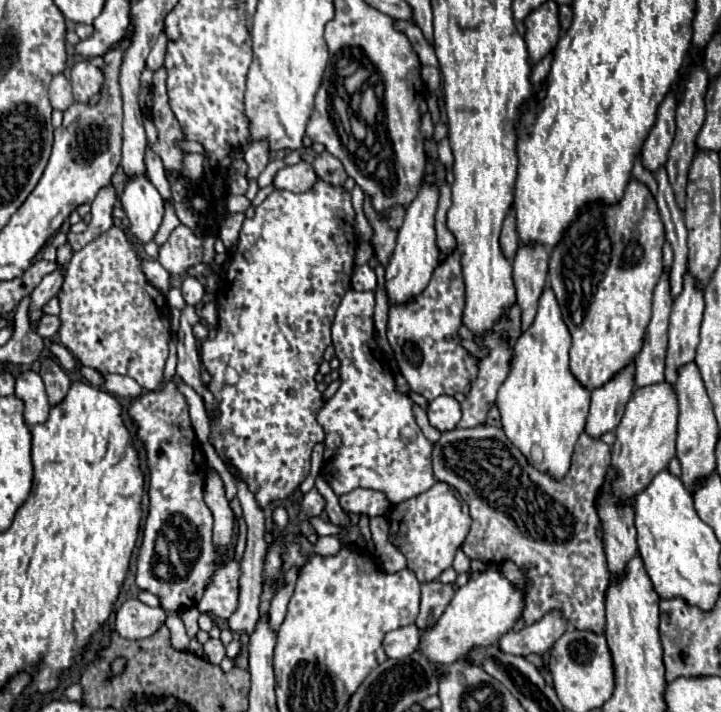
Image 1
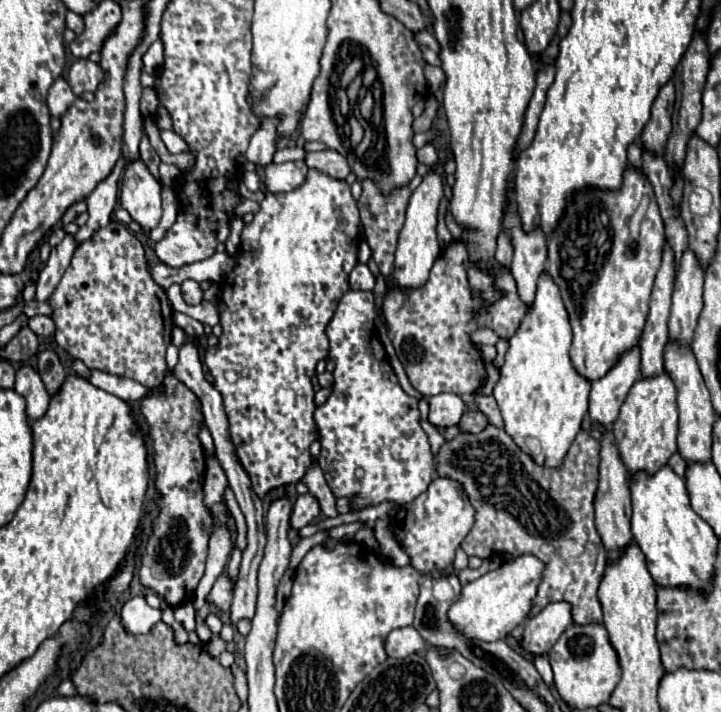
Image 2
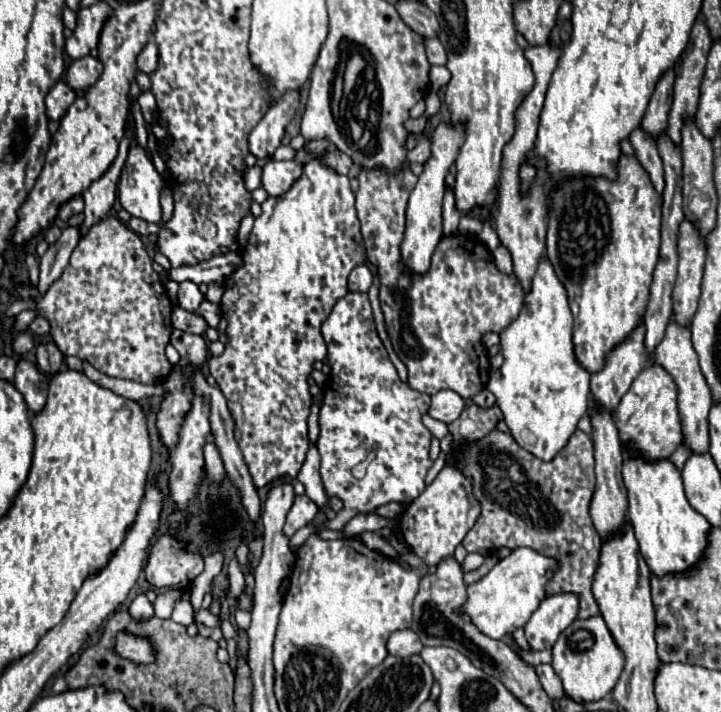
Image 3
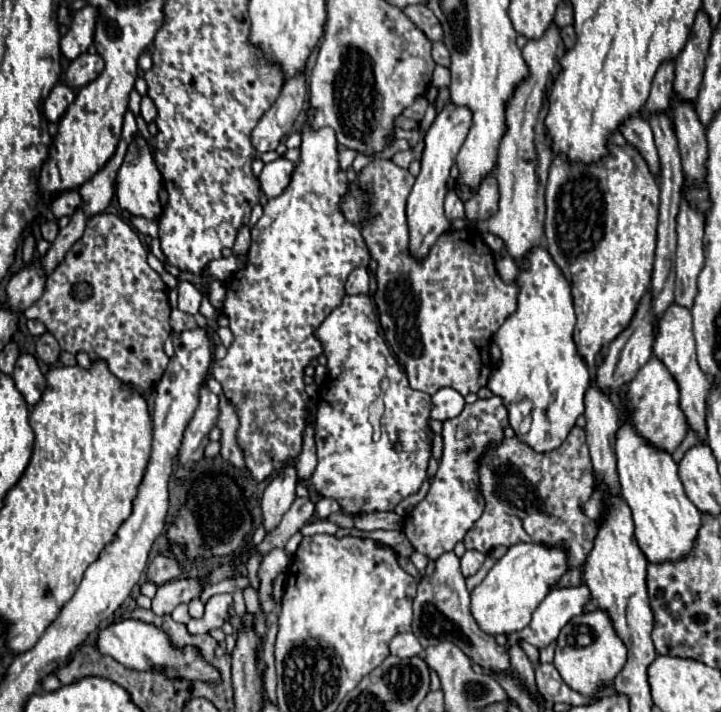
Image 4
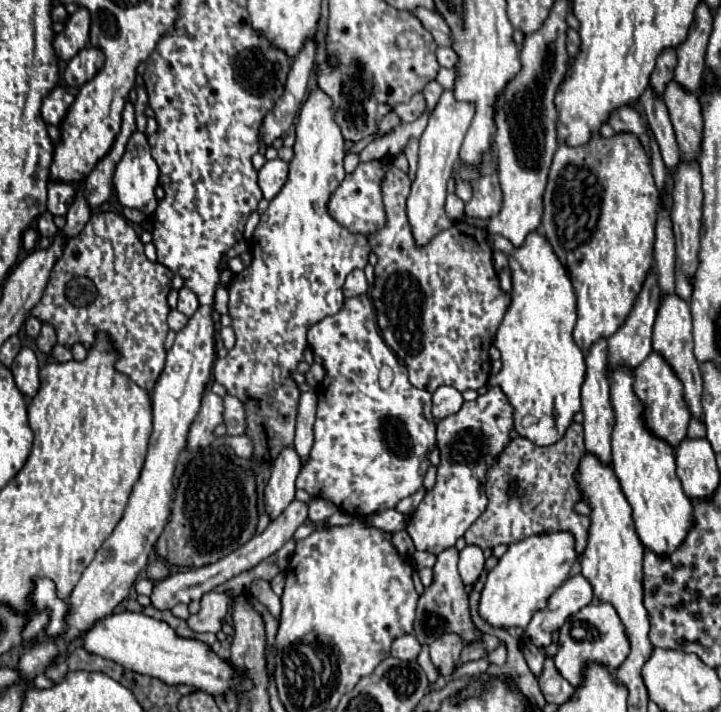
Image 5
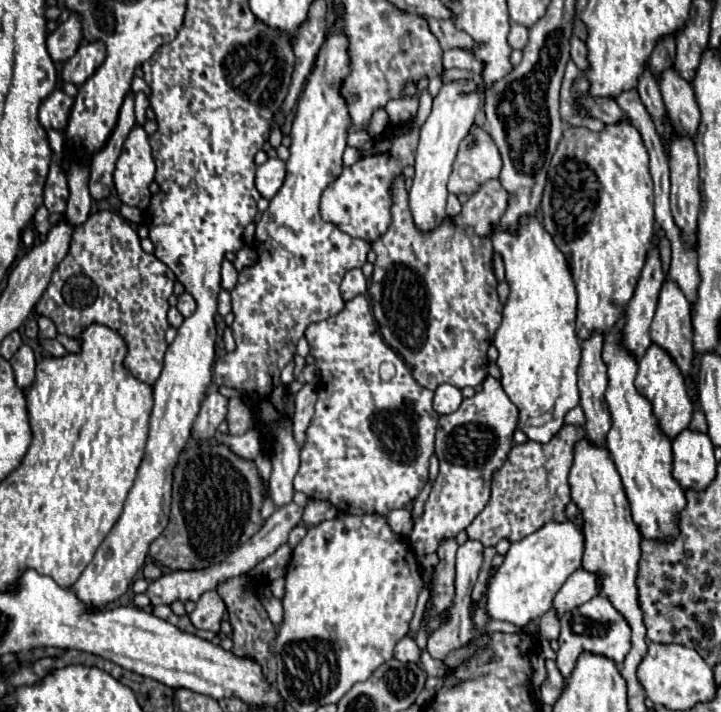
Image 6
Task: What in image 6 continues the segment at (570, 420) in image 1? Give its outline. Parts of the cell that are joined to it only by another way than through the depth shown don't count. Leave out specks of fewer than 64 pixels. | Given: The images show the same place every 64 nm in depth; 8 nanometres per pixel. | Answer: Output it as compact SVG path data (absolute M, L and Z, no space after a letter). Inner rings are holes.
M526 218L520 222L518 234L494 232L492 244L504 258L506 280L510 284L510 296L504 306L504 318L494 336L494 346L498 348L498 366L502 370L500 384L508 398L518 406L518 428L528 436L528 440L546 444L564 426L564 416L580 404L578 394L578 368L580 368L580 344L574 334L576 322L576 288L570 276L568 262L564 254L556 248L550 234L542 228L538 218ZM550 414L548 422L542 426L526 426L530 416Z

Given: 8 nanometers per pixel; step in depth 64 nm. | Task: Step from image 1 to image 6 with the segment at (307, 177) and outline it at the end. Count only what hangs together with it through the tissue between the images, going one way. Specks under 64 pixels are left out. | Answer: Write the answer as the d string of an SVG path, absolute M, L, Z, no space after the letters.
M268 158L268 162L258 166L258 170L256 170L258 192L266 200L270 200L280 190L280 184L284 182L284 176L286 176L286 164L280 158Z

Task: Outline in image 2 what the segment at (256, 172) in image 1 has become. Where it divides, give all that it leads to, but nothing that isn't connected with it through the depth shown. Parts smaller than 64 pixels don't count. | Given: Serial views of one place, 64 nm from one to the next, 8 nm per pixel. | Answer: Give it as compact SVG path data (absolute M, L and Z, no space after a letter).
M264 120L256 134L250 138L250 146L246 150L246 160L258 166L258 170L266 168L272 162L276 152L276 120Z

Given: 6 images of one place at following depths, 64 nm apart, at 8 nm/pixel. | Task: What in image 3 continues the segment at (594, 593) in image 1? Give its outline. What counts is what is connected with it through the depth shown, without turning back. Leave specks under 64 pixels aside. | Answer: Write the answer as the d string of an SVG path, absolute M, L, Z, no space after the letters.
M494 428L482 440L466 442L448 452L448 464L472 480L472 494L482 508L462 546L468 552L482 556L488 556L498 548L516 550L526 546L542 556L554 558L558 568L546 582L544 596L576 592L580 596L578 618L582 620L600 614L592 596L592 576L600 564L602 538L594 530L588 516L588 504L596 482L592 448L592 438L582 430L576 430L568 446L552 462L540 462L530 452L520 448L510 434Z

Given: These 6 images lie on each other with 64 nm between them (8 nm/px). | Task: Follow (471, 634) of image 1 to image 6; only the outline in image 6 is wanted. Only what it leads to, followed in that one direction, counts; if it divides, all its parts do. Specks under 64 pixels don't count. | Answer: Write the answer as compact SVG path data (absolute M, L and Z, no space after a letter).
M550 522L534 534L514 542L504 558L504 564L496 568L486 590L486 614L492 620L524 626L552 608L554 594L562 588L566 578L580 568L584 552L584 536L572 522Z

